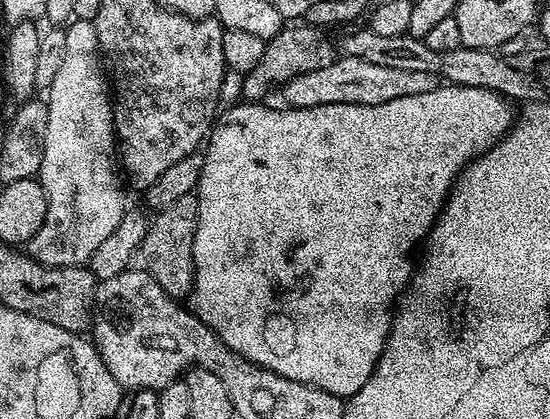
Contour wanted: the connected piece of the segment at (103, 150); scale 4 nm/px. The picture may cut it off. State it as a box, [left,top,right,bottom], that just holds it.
[28,19,128,267]

